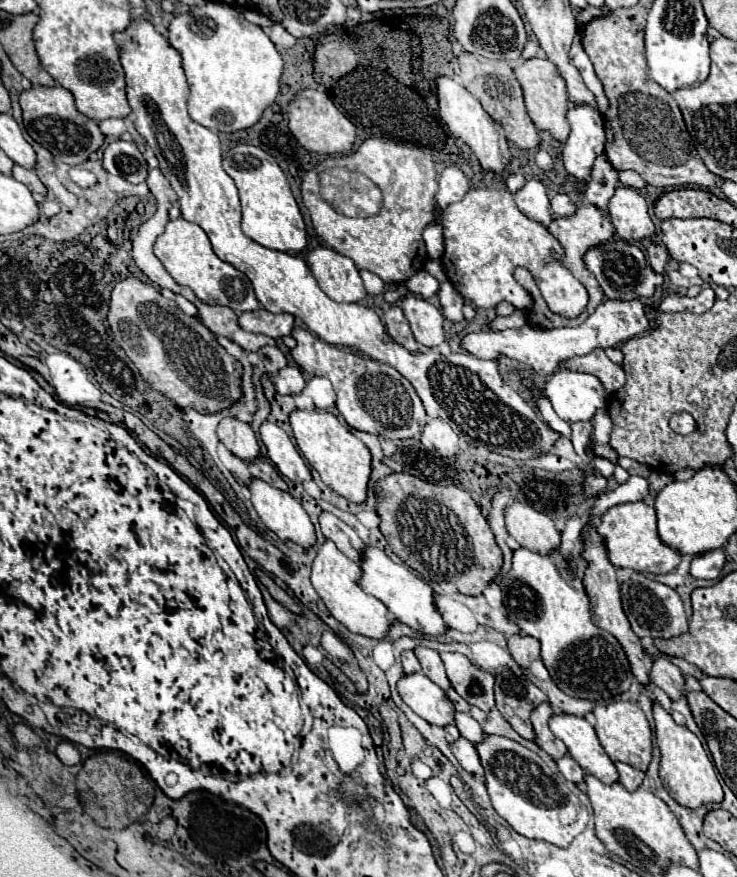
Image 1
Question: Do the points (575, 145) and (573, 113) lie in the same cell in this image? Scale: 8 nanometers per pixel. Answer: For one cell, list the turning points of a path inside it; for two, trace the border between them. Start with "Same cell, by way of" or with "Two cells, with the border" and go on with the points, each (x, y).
Same cell, by way of (579, 130)

